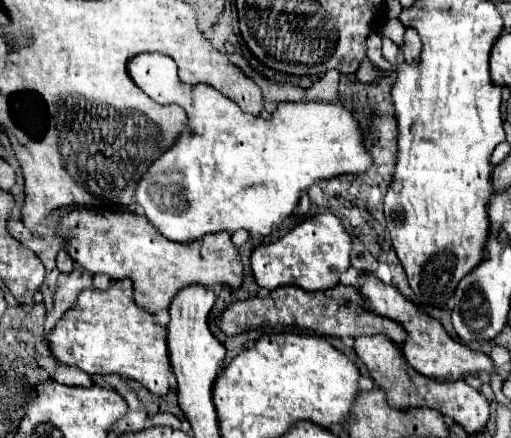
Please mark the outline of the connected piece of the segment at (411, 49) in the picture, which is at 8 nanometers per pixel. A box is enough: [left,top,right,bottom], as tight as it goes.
[400,27,420,63]

